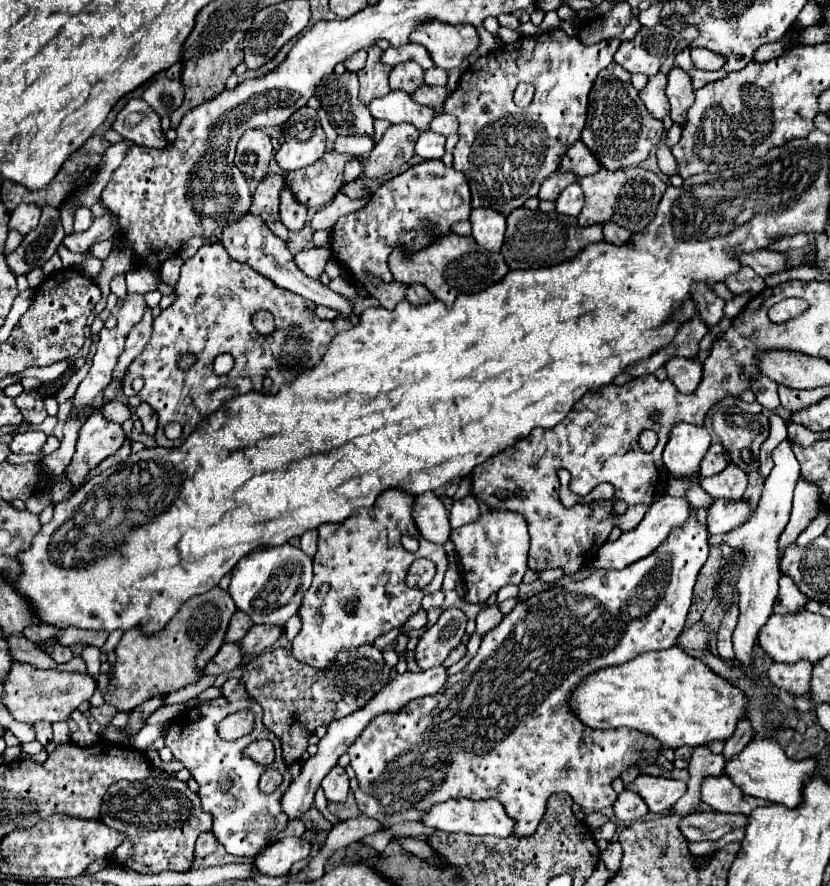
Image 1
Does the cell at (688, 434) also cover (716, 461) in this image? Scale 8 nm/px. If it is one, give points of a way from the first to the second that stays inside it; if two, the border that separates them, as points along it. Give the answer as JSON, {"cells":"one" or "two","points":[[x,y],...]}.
{"cells":"two","points":[[700,477],[701,462],[703,461],[703,458],[705,457],[705,454],[707,453],[709,446],[714,441]]}

